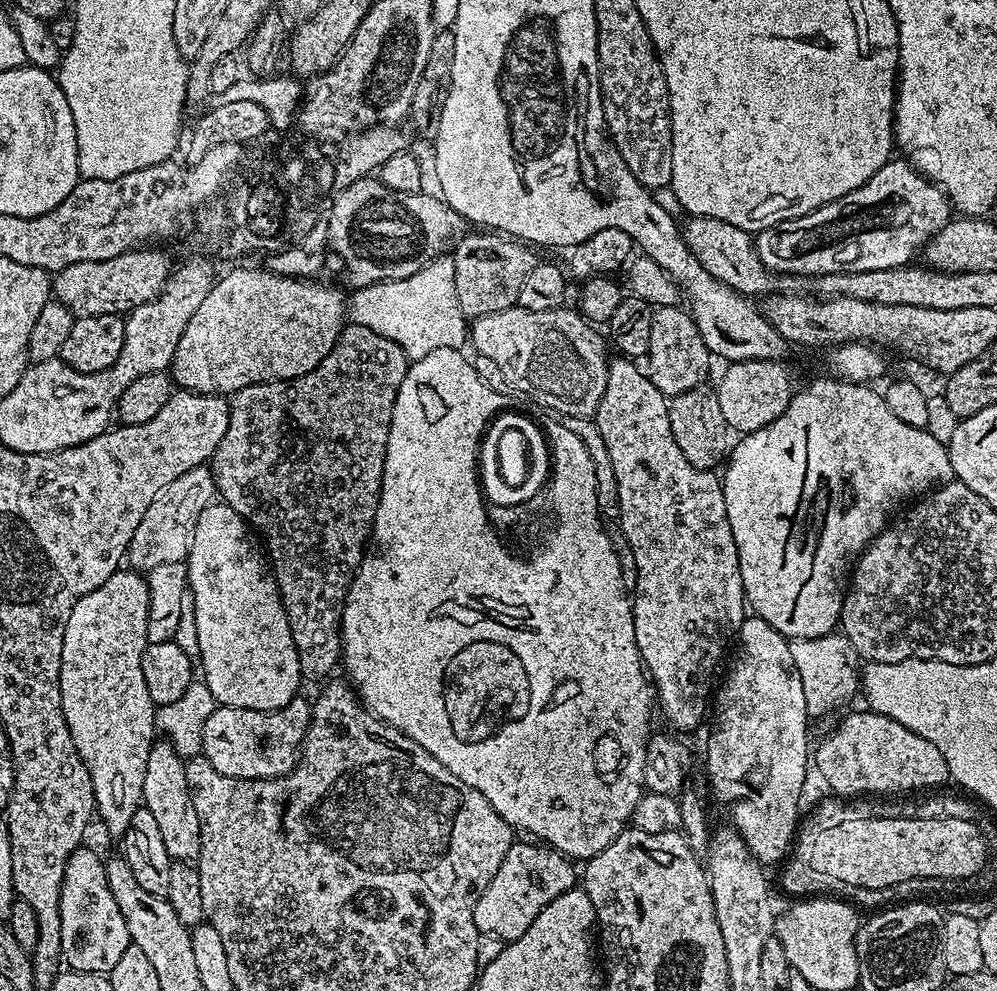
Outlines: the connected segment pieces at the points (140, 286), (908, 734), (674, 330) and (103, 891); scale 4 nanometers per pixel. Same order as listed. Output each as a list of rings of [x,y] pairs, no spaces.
[[[144,246],[139,250],[129,250],[123,252],[121,256],[115,256],[109,260],[74,262],[74,266],[66,266],[61,272],[52,276],[52,296],[58,302],[62,302],[62,306],[66,306],[76,318],[101,316],[102,314],[118,316],[134,311],[138,306],[158,298],[158,294],[166,286],[169,276],[174,271],[174,263],[172,264],[171,258],[166,253],[148,247],[152,246]]]
[[[863,710],[864,712],[852,712],[820,745],[814,748],[814,768],[820,771],[820,776],[833,788],[835,795],[840,798],[860,798],[865,794],[916,794],[919,788],[928,788],[924,790],[936,790],[939,784],[949,783],[948,767],[946,766],[946,758],[942,758],[942,750],[938,750],[938,746],[934,746],[934,742],[930,742],[926,738],[922,738],[918,734],[914,734],[914,730],[906,730],[906,726],[902,726],[898,722],[894,722],[889,716],[883,716],[871,710]]]
[[[680,306],[657,307],[650,322],[650,346],[646,357],[646,371],[666,397],[677,396],[686,390],[694,390],[705,383],[708,376],[710,353],[702,334],[694,322],[692,313]]]
[[[89,846],[76,848],[66,862],[66,874],[60,887],[60,913],[62,914],[62,960],[73,972],[90,972],[107,974],[118,963],[118,958],[129,946],[128,927],[122,910],[118,910],[118,902],[114,902],[114,894],[110,894],[108,875],[104,869],[105,861]]]

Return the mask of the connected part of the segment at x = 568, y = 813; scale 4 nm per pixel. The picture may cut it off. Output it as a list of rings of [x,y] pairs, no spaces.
[[[443,348],[443,349],[442,349],[442,350],[434,350],[434,354],[426,354],[426,358],[422,358],[422,359],[421,359],[421,360],[413,360],[413,361],[411,361],[411,363],[409,363],[409,366],[408,366],[408,373],[407,373],[407,374],[406,374],[406,378],[402,378],[402,386],[401,386],[401,387],[400,387],[400,389],[399,389],[399,390],[398,390],[398,394],[397,394],[397,395],[396,395],[396,410],[395,410],[395,413],[394,413],[394,415],[393,415],[393,418],[392,418],[392,421],[391,421],[391,422],[390,422],[390,438],[389,438],[389,439],[388,439],[388,445],[387,445],[387,446],[386,446],[386,462],[385,462],[385,463],[384,463],[384,473],[383,473],[383,474],[382,474],[382,486],[381,486],[381,487],[380,487],[380,501],[379,501],[379,502],[378,502],[378,510],[377,510],[377,511],[376,511],[376,517],[375,517],[375,518],[374,518],[374,522],[373,522],[373,523],[372,523],[372,535],[371,535],[371,536],[369,536],[369,537],[368,537],[368,547],[367,547],[367,548],[365,548],[365,549],[364,549],[364,557],[362,557],[362,559],[360,559],[360,565],[359,565],[359,566],[358,566],[358,567],[356,567],[356,574],[355,574],[355,576],[353,576],[353,578],[352,578],[352,584],[351,584],[351,585],[350,585],[350,586],[349,586],[349,587],[348,587],[348,596],[347,596],[347,597],[346,597],[346,599],[344,599],[344,607],[343,607],[343,608],[341,608],[341,609],[340,609],[340,646],[341,646],[341,649],[342,649],[342,668],[345,668],[345,670],[346,670],[346,671],[348,671],[348,677],[346,677],[346,680],[347,680],[347,683],[348,683],[348,684],[349,684],[349,685],[351,685],[351,687],[352,687],[352,688],[353,688],[353,689],[355,689],[355,691],[356,691],[356,692],[357,692],[357,693],[358,693],[358,699],[359,699],[359,701],[360,701],[360,703],[361,703],[361,704],[363,704],[363,705],[364,705],[364,707],[365,707],[365,708],[367,708],[367,709],[368,709],[368,711],[369,711],[369,712],[372,712],[372,713],[374,713],[374,714],[375,714],[375,716],[377,716],[377,717],[378,717],[378,718],[379,718],[379,719],[380,719],[380,720],[384,720],[384,721],[386,721],[386,723],[388,723],[388,724],[393,724],[393,726],[395,726],[395,728],[396,728],[396,729],[398,729],[398,731],[400,731],[400,732],[401,732],[401,733],[402,733],[402,734],[406,734],[406,735],[407,735],[407,736],[409,736],[409,737],[410,737],[410,739],[412,739],[412,740],[413,740],[413,741],[414,741],[414,742],[418,742],[418,746],[422,746],[422,750],[426,750],[426,751],[427,751],[427,752],[429,752],[429,753],[430,753],[430,754],[434,754],[434,758],[438,758],[438,762],[442,762],[442,766],[446,766],[446,770],[450,770],[450,774],[454,774],[454,778],[462,778],[462,782],[466,782],[466,786],[474,786],[474,790],[478,790],[478,794],[482,794],[482,798],[486,798],[486,802],[490,802],[490,806],[492,806],[492,807],[493,807],[493,808],[494,808],[494,810],[495,810],[495,811],[496,811],[496,812],[497,812],[497,813],[498,813],[498,815],[500,815],[500,816],[501,816],[501,818],[503,818],[503,820],[505,820],[505,821],[506,821],[506,822],[507,822],[507,824],[511,824],[511,825],[512,825],[512,827],[513,827],[513,829],[518,829],[518,828],[521,828],[521,829],[522,829],[522,830],[526,830],[526,831],[530,831],[530,832],[531,832],[531,833],[533,833],[533,834],[536,834],[536,835],[537,835],[537,836],[538,836],[538,838],[539,838],[539,839],[540,839],[540,841],[541,841],[541,842],[543,842],[543,843],[544,843],[544,844],[545,844],[545,845],[547,845],[547,847],[549,847],[549,848],[555,848],[555,849],[556,849],[556,851],[557,851],[557,852],[562,852],[562,853],[564,853],[564,855],[565,855],[565,856],[567,856],[567,857],[569,857],[569,858],[571,858],[571,859],[572,859],[572,860],[573,860],[573,861],[576,861],[576,862],[587,862],[587,860],[589,860],[589,859],[590,859],[590,858],[591,858],[591,856],[597,856],[597,854],[599,854],[599,852],[601,852],[601,851],[602,851],[602,850],[606,850],[606,846],[610,846],[610,842],[614,842],[614,838],[618,838],[618,834],[619,834],[619,833],[620,833],[620,832],[623,832],[623,831],[624,831],[624,829],[625,829],[625,828],[627,828],[627,827],[629,827],[629,824],[630,824],[630,821],[631,821],[631,819],[632,819],[632,815],[633,815],[633,814],[634,814],[634,810],[635,810],[635,807],[636,807],[636,806],[638,806],[638,802],[639,802],[639,800],[640,800],[640,798],[641,798],[641,795],[642,795],[642,789],[643,789],[643,788],[644,788],[644,763],[645,763],[645,762],[646,762],[646,754],[647,754],[647,753],[648,753],[648,741],[649,741],[649,739],[650,739],[650,731],[649,731],[649,732],[648,732],[648,723],[650,723],[650,722],[651,722],[651,720],[652,720],[652,708],[651,708],[651,706],[650,706],[650,705],[648,705],[648,694],[649,694],[649,698],[650,698],[650,692],[649,692],[649,689],[648,689],[648,692],[647,692],[647,690],[646,690],[646,689],[644,689],[644,680],[645,680],[645,684],[646,684],[646,669],[645,669],[645,667],[644,667],[644,665],[643,665],[643,664],[641,664],[641,663],[640,663],[640,651],[639,651],[639,650],[638,650],[638,642],[637,642],[637,641],[636,641],[636,639],[635,639],[635,638],[634,638],[634,618],[633,618],[633,617],[632,617],[632,602],[631,602],[631,599],[630,599],[630,593],[629,593],[629,592],[628,592],[628,591],[627,591],[627,590],[626,590],[626,589],[624,589],[624,588],[623,588],[623,584],[622,584],[622,571],[621,571],[621,570],[619,570],[619,564],[618,564],[618,558],[616,558],[616,557],[615,557],[615,554],[614,554],[614,549],[613,549],[613,547],[612,547],[612,546],[610,546],[610,541],[609,541],[609,539],[608,539],[608,538],[607,538],[607,534],[606,534],[606,532],[605,532],[605,527],[606,527],[606,524],[605,524],[605,521],[604,521],[604,520],[603,520],[603,519],[602,519],[602,517],[601,517],[601,515],[600,515],[600,511],[599,511],[599,510],[598,510],[598,506],[597,506],[597,505],[596,505],[596,503],[597,503],[597,502],[598,502],[598,490],[597,490],[597,489],[596,489],[596,471],[595,471],[595,470],[594,470],[594,460],[593,460],[593,459],[592,459],[592,458],[590,458],[590,452],[589,452],[589,451],[588,451],[588,450],[586,450],[586,446],[585,446],[585,445],[584,445],[584,443],[583,443],[583,442],[582,442],[582,440],[581,440],[581,439],[580,439],[580,438],[578,438],[578,434],[574,434],[574,430],[566,430],[566,426],[565,426],[565,425],[564,425],[564,424],[563,424],[563,422],[561,422],[561,421],[560,421],[560,420],[559,420],[559,419],[556,419],[556,418],[552,418],[552,421],[550,421],[550,422],[549,422],[549,424],[546,424],[546,439],[547,439],[547,442],[548,442],[548,446],[549,446],[549,449],[550,449],[550,455],[551,455],[551,457],[552,457],[552,479],[551,479],[551,481],[552,481],[552,490],[551,490],[551,493],[550,493],[550,499],[552,499],[552,512],[553,512],[553,514],[554,514],[554,515],[556,515],[556,521],[554,521],[554,522],[553,522],[553,524],[552,524],[552,529],[550,529],[550,530],[549,530],[549,532],[548,532],[548,537],[546,537],[546,538],[545,538],[545,540],[544,540],[544,545],[542,545],[542,546],[541,546],[541,548],[540,548],[540,549],[538,549],[538,550],[537,550],[537,552],[536,552],[536,553],[534,553],[534,554],[533,554],[533,556],[532,556],[532,557],[530,557],[530,558],[529,558],[529,560],[519,560],[519,558],[518,558],[518,557],[516,557],[516,556],[511,556],[511,554],[510,554],[510,553],[508,553],[508,552],[507,552],[507,550],[506,550],[506,549],[504,549],[504,543],[505,543],[505,541],[504,541],[504,540],[503,540],[503,539],[501,539],[501,537],[500,537],[500,536],[498,536],[498,535],[497,535],[497,532],[496,532],[496,530],[495,530],[495,528],[494,528],[494,527],[493,527],[493,521],[492,521],[492,520],[491,520],[491,519],[490,519],[490,514],[489,514],[489,512],[487,512],[487,511],[486,511],[486,510],[482,510],[482,498],[481,498],[481,497],[480,497],[480,491],[479,491],[479,490],[478,490],[478,482],[477,482],[477,481],[476,481],[476,476],[475,476],[475,474],[474,474],[474,473],[473,473],[473,471],[472,471],[472,467],[471,467],[471,466],[472,466],[472,464],[473,464],[473,461],[472,461],[472,457],[471,457],[471,456],[472,456],[472,451],[473,451],[473,450],[474,450],[474,449],[475,449],[475,443],[474,443],[474,438],[475,438],[475,437],[476,437],[476,434],[477,434],[477,432],[480,432],[480,430],[481,430],[481,429],[482,429],[482,428],[486,428],[486,426],[494,426],[494,424],[498,424],[498,420],[500,420],[500,418],[502,418],[502,420],[506,420],[506,418],[510,418],[510,416],[513,416],[513,415],[514,415],[514,414],[516,414],[516,403],[517,403],[517,401],[516,401],[516,400],[515,400],[515,399],[513,399],[513,397],[512,397],[512,398],[510,398],[510,397],[511,397],[511,395],[509,395],[509,393],[508,393],[508,392],[499,392],[499,391],[498,391],[498,390],[490,390],[490,386],[486,386],[486,382],[482,382],[482,378],[478,378],[478,374],[477,374],[477,373],[476,373],[476,365],[475,365],[475,363],[473,363],[473,361],[472,361],[472,360],[471,360],[471,359],[469,359],[469,360],[467,360],[467,358],[466,358],[466,357],[464,357],[464,356],[463,356],[463,355],[464,355],[464,354],[465,354],[465,353],[464,353],[464,352],[463,352],[463,351],[461,351],[461,349],[458,349],[458,348]]]

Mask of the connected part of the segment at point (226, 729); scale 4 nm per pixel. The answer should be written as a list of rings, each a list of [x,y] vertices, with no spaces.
[[[303,698],[273,712],[217,706],[202,726],[200,751],[218,774],[239,780],[271,780],[296,765],[311,717],[311,703]]]

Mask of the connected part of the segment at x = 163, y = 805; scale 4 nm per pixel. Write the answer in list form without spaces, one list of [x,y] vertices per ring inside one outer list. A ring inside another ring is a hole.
[[[160,738],[153,743],[148,761],[146,762],[146,782],[142,782],[143,807],[154,814],[162,833],[162,842],[166,842],[166,850],[172,855],[173,861],[192,862],[200,855],[200,823],[198,822],[198,810],[194,810],[192,791],[186,782],[186,760],[176,752],[175,746],[167,739]]]

